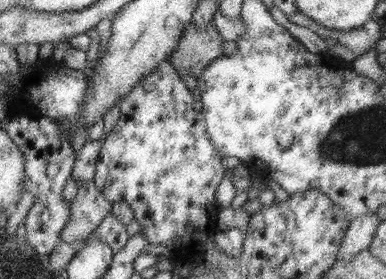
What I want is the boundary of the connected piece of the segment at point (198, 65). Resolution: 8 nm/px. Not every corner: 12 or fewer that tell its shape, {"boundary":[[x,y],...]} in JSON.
{"boundary":[[213,20],[191,22],[168,61],[180,77],[197,77],[223,56]]}

